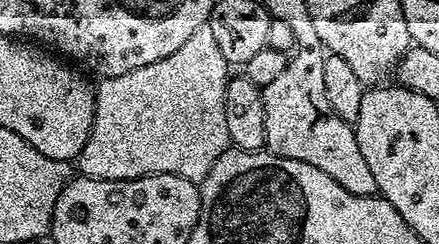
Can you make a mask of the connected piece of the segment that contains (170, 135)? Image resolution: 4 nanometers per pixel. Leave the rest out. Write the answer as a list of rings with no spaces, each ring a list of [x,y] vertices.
[[[210,23],[203,24],[169,58],[149,62],[141,70],[129,74],[108,76],[95,88],[95,118],[93,130],[77,157],[78,171],[94,180],[132,180],[153,174],[177,174],[201,182],[213,170],[213,162],[232,147],[229,122],[225,118],[225,90],[229,65],[213,39]]]

